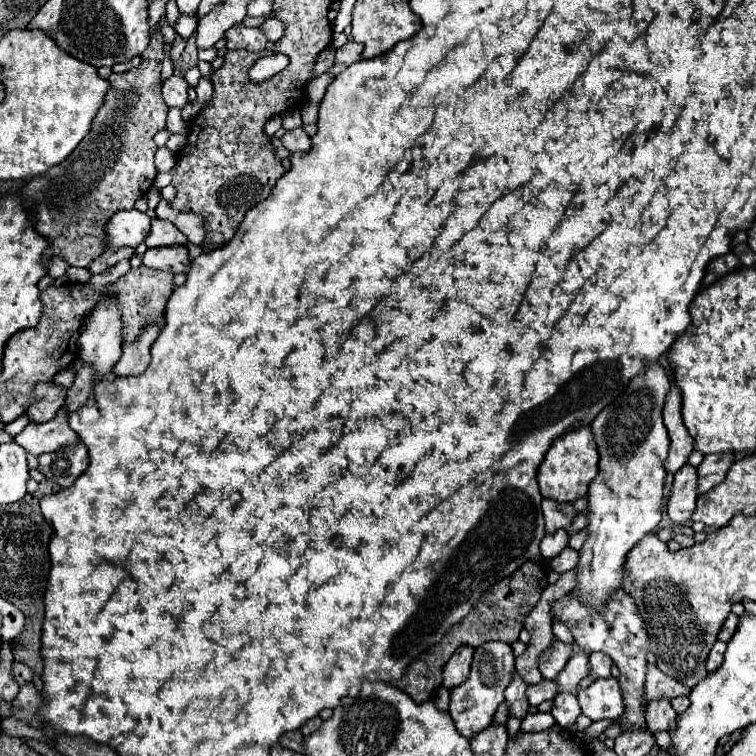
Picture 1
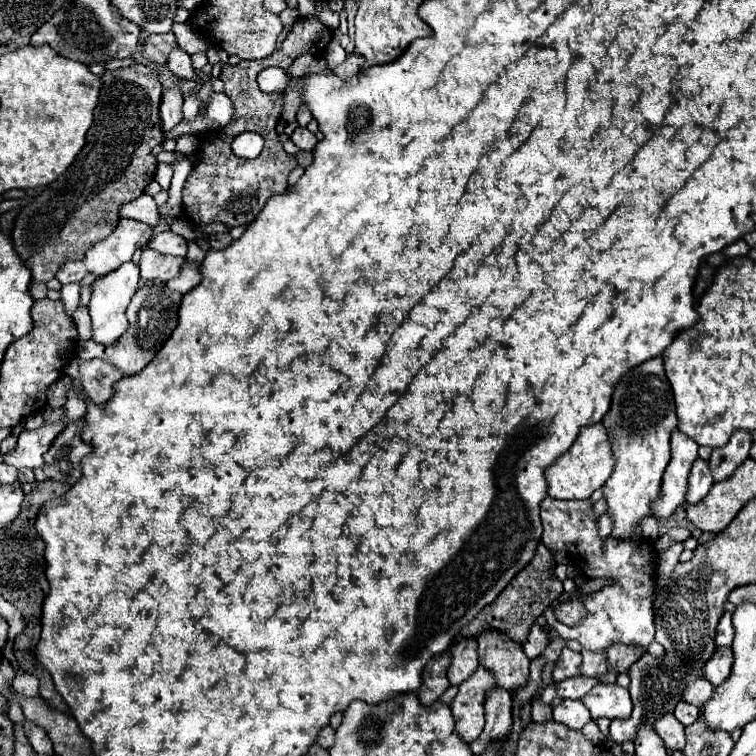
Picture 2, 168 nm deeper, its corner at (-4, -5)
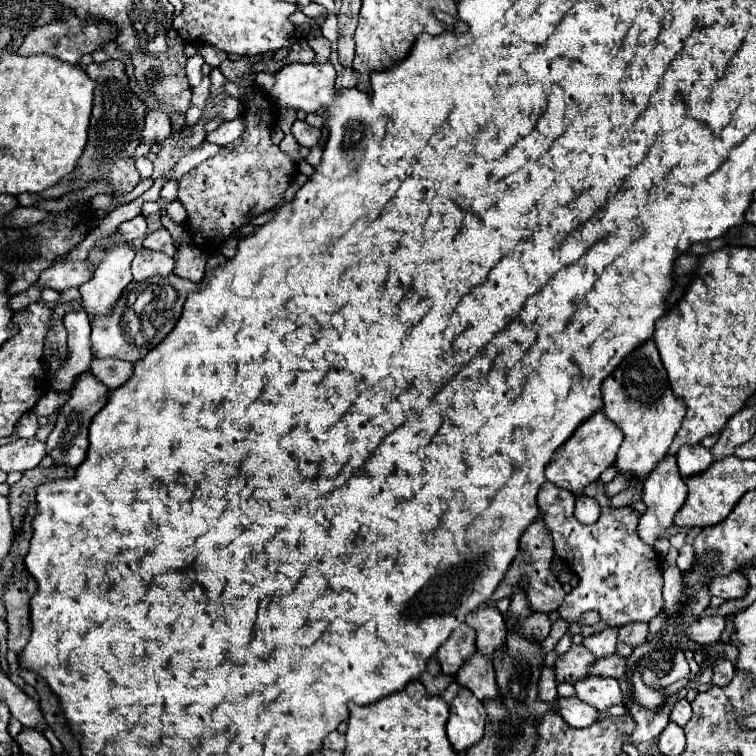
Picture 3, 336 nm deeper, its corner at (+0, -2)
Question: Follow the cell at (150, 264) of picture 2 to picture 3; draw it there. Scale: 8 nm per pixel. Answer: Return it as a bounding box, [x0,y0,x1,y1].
[132,249,174,281]

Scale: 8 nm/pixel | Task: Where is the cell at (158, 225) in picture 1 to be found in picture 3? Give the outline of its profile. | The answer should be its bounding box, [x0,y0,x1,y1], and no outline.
[142,227,174,257]

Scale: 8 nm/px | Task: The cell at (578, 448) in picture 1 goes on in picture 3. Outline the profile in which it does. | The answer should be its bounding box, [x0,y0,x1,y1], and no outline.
[546,411,622,495]

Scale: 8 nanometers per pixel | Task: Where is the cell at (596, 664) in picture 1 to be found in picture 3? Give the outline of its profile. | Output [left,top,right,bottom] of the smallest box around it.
[620,623,648,647]

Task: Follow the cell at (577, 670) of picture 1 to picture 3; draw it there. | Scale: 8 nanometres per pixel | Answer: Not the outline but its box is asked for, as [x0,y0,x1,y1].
[584,627,618,659]

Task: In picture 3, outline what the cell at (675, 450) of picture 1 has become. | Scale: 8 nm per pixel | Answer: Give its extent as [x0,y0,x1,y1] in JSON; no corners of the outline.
[638,457,686,545]

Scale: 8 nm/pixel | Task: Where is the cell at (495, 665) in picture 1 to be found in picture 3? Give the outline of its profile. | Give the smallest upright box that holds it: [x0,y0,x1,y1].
[448,687,486,751]

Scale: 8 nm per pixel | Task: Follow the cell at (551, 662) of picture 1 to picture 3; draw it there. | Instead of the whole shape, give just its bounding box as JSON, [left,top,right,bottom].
[556,645,596,683]

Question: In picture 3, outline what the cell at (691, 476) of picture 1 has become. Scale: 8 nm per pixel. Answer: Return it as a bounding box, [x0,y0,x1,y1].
[676,443,714,477]

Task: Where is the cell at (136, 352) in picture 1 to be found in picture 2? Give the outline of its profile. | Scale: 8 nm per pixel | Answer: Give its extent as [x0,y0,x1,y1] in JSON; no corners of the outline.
[78,284,182,376]

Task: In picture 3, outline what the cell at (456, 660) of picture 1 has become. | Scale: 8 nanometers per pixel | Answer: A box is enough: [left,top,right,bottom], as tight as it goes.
[436,623,476,675]

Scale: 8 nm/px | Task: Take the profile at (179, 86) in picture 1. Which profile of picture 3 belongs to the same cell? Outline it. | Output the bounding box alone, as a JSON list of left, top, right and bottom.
[140,109,172,143]

